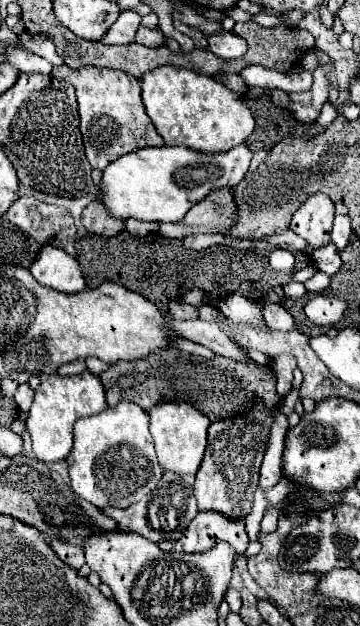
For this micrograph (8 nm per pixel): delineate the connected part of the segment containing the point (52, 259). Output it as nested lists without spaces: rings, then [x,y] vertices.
[[[44,246],[30,272],[42,286],[58,292],[74,294],[86,286],[78,260],[56,246]]]

